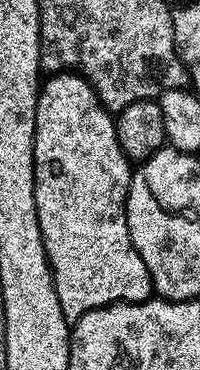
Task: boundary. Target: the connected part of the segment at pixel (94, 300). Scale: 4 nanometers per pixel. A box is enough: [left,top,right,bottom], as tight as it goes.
[33,73,154,321]

